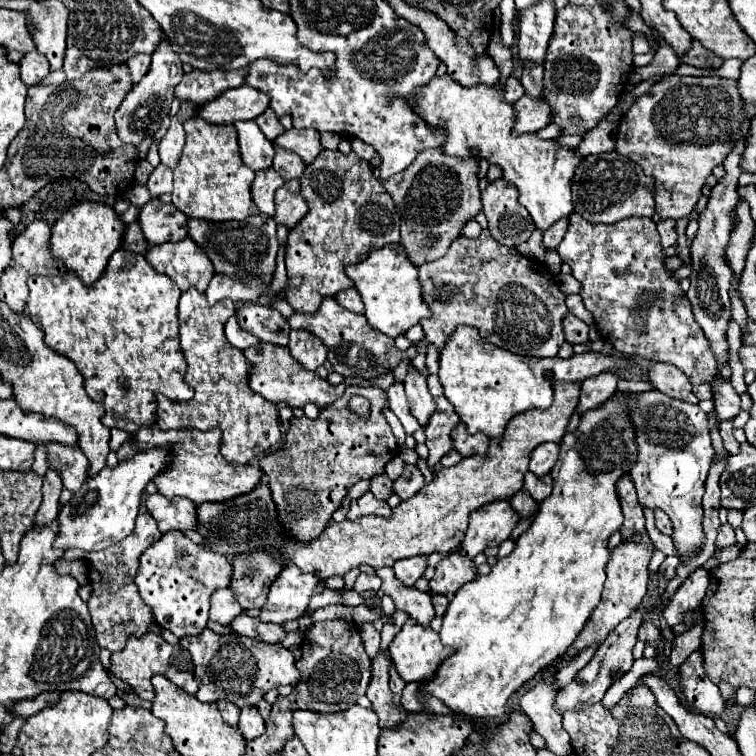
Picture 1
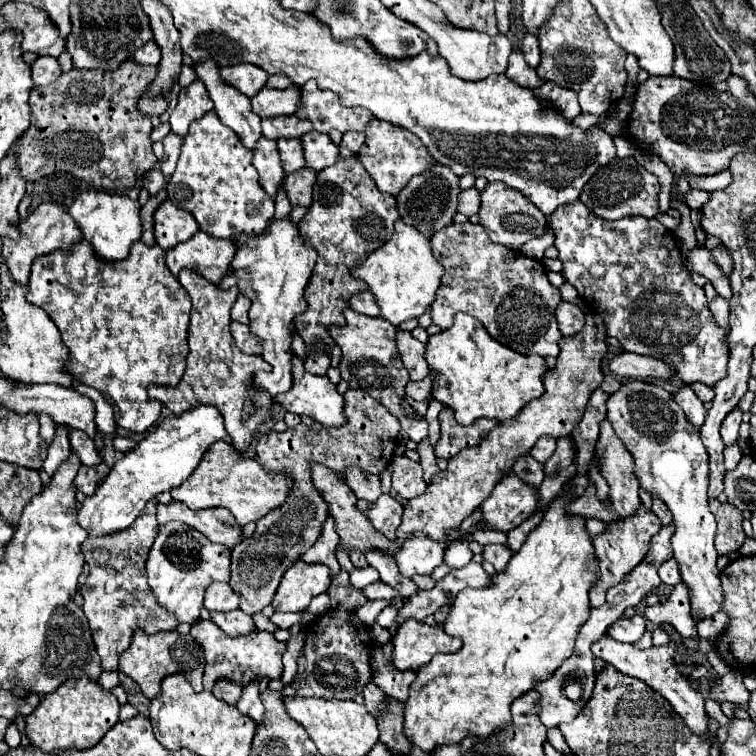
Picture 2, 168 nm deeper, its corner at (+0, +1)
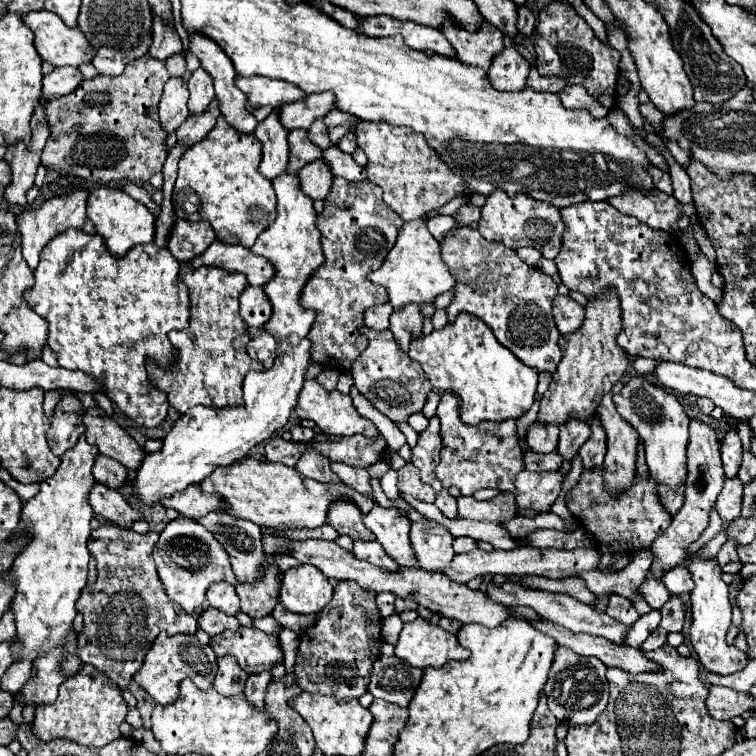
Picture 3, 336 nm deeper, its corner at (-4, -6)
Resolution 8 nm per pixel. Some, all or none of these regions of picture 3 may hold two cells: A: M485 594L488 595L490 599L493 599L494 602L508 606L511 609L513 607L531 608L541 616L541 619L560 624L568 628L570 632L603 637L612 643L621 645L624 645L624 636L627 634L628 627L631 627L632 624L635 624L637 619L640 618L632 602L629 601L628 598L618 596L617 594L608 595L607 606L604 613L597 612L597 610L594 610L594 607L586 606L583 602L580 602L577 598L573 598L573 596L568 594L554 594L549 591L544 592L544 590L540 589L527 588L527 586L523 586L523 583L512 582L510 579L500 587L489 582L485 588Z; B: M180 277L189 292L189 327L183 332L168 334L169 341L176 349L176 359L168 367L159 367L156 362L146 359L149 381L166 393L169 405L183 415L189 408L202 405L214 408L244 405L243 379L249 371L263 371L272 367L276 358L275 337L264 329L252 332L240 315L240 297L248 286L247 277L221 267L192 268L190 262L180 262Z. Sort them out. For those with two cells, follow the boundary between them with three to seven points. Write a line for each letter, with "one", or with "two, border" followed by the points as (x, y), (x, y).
A: two, border (603, 613), (621, 621), (627, 627)
B: two, border (253, 332), (245, 346), (246, 353), (252, 359), (258, 361), (264, 368)

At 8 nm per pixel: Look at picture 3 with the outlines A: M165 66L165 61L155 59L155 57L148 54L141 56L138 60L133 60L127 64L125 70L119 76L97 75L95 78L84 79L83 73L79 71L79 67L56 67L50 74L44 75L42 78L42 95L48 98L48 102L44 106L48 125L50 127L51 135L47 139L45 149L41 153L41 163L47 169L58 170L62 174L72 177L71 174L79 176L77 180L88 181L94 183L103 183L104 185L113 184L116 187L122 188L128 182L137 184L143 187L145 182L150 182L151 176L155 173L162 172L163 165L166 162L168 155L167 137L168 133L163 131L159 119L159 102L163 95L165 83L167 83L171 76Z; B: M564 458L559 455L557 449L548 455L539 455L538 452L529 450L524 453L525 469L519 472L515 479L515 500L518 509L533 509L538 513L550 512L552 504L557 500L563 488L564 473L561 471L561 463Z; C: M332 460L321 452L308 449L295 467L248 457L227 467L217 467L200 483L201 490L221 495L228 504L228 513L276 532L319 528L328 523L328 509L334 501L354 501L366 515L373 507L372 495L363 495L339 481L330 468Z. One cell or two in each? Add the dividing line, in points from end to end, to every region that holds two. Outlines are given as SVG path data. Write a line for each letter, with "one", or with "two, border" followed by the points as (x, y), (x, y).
A: two, border (83, 78), (72, 91), (48, 99)
B: two, border (525, 469), (543, 472), (550, 472), (556, 468), (559, 469)
C: two, border (293, 467), (302, 475), (317, 481), (340, 481)

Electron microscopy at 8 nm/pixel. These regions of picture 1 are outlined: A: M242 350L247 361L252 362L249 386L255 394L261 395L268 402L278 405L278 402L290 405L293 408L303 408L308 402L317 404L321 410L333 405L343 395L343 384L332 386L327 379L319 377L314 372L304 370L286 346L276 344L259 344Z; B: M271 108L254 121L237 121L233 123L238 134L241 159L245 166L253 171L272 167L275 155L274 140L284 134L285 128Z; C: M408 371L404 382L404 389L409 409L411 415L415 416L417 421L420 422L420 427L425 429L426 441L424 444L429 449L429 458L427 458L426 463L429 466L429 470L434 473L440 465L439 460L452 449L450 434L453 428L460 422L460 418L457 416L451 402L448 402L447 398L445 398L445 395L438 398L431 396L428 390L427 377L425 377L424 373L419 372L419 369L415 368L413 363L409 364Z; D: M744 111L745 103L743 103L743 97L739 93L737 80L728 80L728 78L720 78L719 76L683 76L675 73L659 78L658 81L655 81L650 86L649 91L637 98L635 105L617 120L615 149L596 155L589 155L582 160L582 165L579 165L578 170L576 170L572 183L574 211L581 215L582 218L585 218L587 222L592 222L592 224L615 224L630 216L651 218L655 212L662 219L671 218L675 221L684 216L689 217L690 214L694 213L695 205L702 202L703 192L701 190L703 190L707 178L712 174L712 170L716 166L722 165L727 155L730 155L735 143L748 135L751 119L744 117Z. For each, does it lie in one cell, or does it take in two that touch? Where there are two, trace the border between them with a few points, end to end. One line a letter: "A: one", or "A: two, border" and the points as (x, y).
A: one
B: two, border (254, 121), (260, 131), (273, 143)
C: two, border (434, 398), (435, 409), (430, 414), (424, 427)
D: two, border (614, 150), (630, 158), (653, 178), (655, 211)

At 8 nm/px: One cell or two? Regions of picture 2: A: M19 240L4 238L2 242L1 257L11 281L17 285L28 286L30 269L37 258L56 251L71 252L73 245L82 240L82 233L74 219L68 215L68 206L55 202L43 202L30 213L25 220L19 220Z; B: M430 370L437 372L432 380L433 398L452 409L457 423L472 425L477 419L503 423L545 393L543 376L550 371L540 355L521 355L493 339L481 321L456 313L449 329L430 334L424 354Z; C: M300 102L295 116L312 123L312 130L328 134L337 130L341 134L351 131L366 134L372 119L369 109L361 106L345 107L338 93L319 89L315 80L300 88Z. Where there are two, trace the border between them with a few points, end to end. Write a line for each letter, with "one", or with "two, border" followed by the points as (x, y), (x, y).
A: one
B: one
C: one

